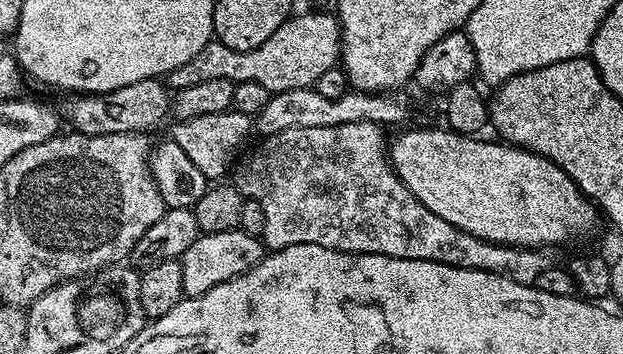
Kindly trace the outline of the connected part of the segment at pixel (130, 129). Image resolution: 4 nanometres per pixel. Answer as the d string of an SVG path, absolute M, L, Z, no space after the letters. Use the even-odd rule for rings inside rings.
M159 78L140 80L138 83L104 93L79 94L72 97L66 115L77 132L103 137L106 134L148 133L169 114L172 97Z

